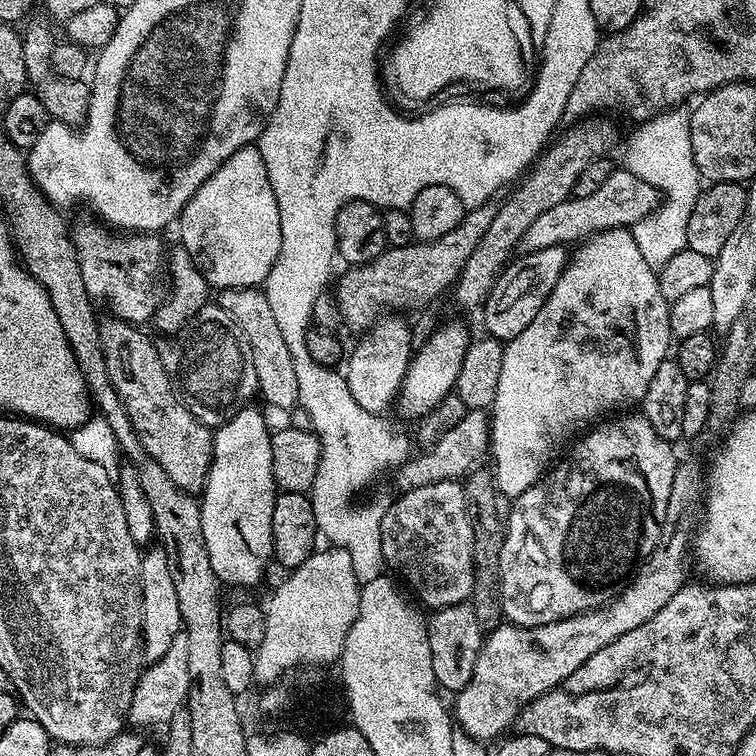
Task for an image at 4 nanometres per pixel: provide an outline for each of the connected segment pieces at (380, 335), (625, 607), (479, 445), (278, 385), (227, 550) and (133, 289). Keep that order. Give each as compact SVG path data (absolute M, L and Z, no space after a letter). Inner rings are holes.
M384 314L375 324L359 337L356 349L346 356L346 379L350 394L354 394L354 402L362 406L362 410L373 414L387 413L387 408L393 407L397 399L408 362L412 359L414 343L408 333L408 324L400 314Z
M681 459L677 463L674 486L670 486L666 518L660 525L658 546L654 546L650 558L636 569L636 575L629 580L624 591L607 604L558 622L535 624L532 628L519 628L517 624L504 622L483 637L478 658L475 659L474 674L454 698L456 704L452 706L452 714L459 729L477 742L489 742L495 736L503 737L515 725L516 715L534 698L546 694L551 688L557 688L562 681L570 678L570 674L574 674L574 670L578 670L578 666L582 666L582 662L586 662L586 658L598 654L602 646L610 646L610 642L622 638L622 634L630 634L630 630L642 626L642 622L650 622L650 618L654 618L654 614L658 614L658 610L662 610L662 606L666 606L666 602L670 602L670 598L678 594L678 590L686 583L684 563L687 560L689 563L690 545L702 516L702 497L706 492L705 476L705 471L700 470L700 464L696 460Z
M468 410L461 415L460 421L434 446L427 450L415 453L405 464L395 469L396 484L400 490L417 488L418 486L430 486L430 482L442 482L443 480L460 480L472 472L481 462L480 459L487 457L490 452L490 416L484 410Z
M225 288L219 293L218 303L242 330L254 358L254 372L258 375L259 397L280 410L288 410L297 405L298 378L294 373L294 360L287 349L283 335L279 332L278 322L270 311L263 291L254 288Z
M256 406L242 409L215 429L212 465L202 489L200 513L210 566L214 566L221 585L248 588L258 583L268 563L273 563L272 515L278 489L270 458L271 445L272 432Z
M96 228L75 229L76 253L88 297L105 304L111 315L127 324L144 326L162 303L162 265L166 247L156 234L113 234ZM116 235L116 236L111 236Z

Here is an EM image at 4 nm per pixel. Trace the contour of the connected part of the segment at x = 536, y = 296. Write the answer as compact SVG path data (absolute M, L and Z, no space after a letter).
M550 246L546 250L525 252L519 258L521 260L513 259L507 265L506 278L496 281L492 293L482 305L483 331L501 342L513 340L518 334L522 334L522 330L526 330L526 326L530 326L530 322L534 322L534 314L538 314L538 310L542 310L542 302L550 298L570 256L564 248Z

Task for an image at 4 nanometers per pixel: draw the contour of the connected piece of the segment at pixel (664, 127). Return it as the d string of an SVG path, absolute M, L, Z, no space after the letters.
M673 106L667 112L658 112L651 120L645 120L639 125L640 128L632 136L628 149L624 152L623 167L628 169L630 174L642 178L642 182L648 182L661 194L661 202L657 208L646 218L639 220L632 225L630 231L634 242L638 242L638 251L650 266L659 270L674 258L682 249L687 248L686 226L690 223L690 213L694 210L694 202L698 202L702 191L702 181L698 166L694 166L694 154L690 146L690 122L688 121L689 109L684 106Z

